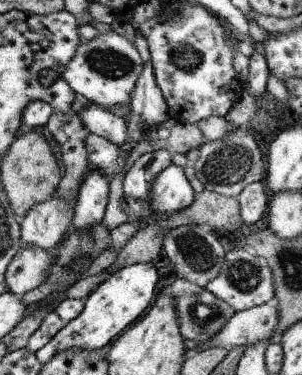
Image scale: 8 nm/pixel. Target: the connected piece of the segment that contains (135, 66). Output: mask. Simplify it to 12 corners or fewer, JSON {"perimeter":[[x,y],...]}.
{"perimeter":[[116,32],[85,41],[64,71],[107,108],[130,105],[143,64]]}

